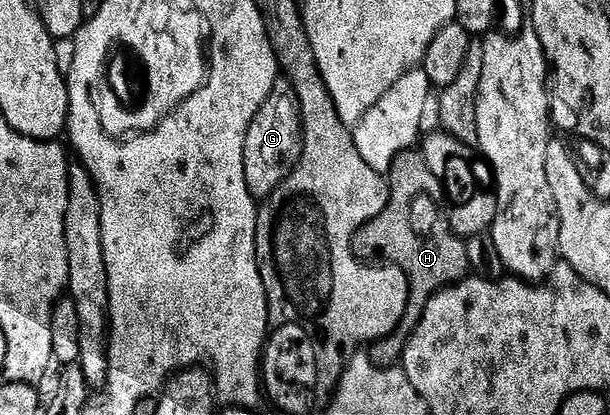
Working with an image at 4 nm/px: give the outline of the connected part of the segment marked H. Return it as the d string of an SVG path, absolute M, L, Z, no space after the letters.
M423 152L400 153L398 159L394 159L391 171L386 174L386 180L388 182L386 207L374 220L366 222L361 229L356 231L352 237L352 253L361 263L387 263L389 266L400 269L408 276L408 310L406 315L390 336L375 342L370 349L370 360L374 367L395 369L403 362L404 348L408 345L409 339L412 338L413 331L418 327L424 314L424 308L430 303L430 299L440 290L447 289L449 285L464 280L465 277L469 276L470 270L467 244L448 228L448 222L443 216L440 218L440 205L432 193L441 192L442 186L439 177L434 175L434 171L430 171Z

